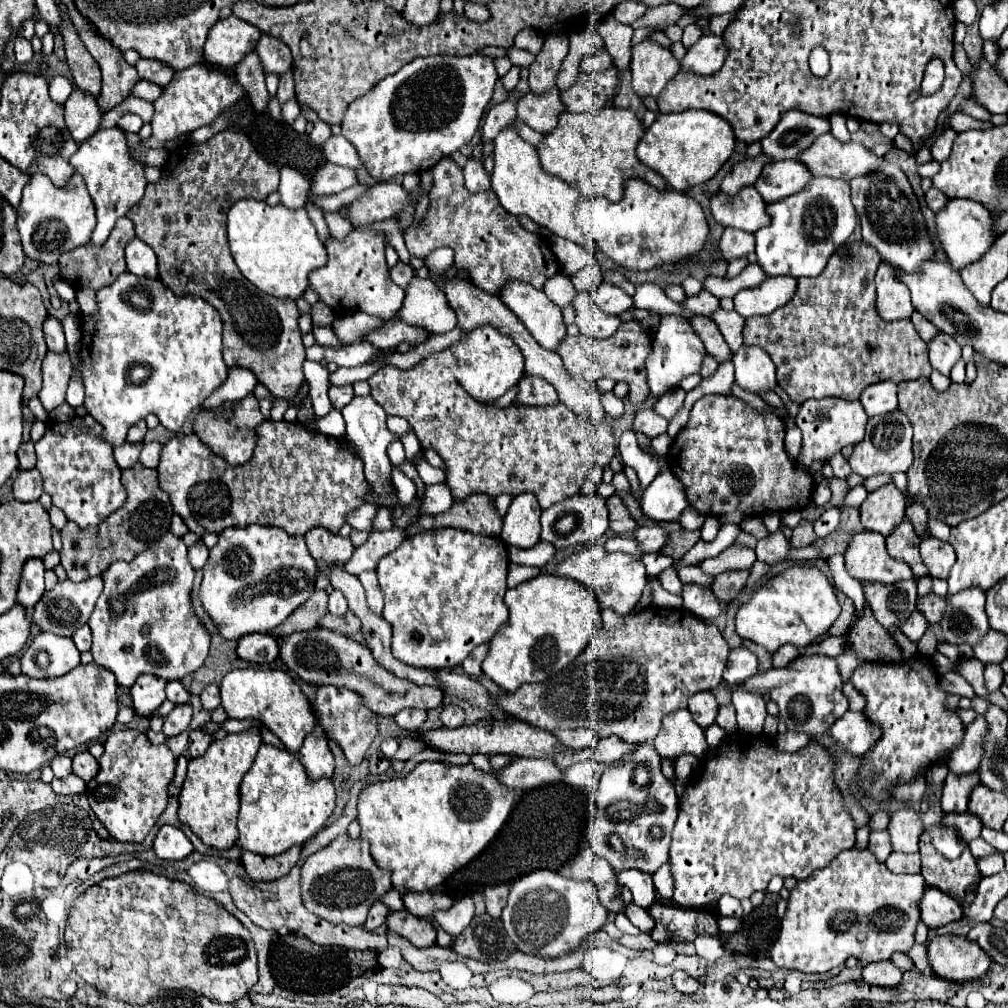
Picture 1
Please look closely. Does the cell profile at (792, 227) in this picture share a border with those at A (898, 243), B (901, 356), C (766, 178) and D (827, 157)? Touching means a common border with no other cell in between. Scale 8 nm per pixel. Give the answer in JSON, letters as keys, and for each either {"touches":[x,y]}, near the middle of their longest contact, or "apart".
{"A":{"touches":[853,206]},"B":{"touches":[823,268]},"C":{"touches":[792,195]},"D":{"touches":[833,178]}}

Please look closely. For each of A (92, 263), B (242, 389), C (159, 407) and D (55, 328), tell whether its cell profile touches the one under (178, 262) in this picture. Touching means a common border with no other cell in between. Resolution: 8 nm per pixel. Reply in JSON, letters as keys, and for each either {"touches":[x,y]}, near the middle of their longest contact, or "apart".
{"A":{"touches":[133,223]},"B":{"touches":[248,370]},"C":{"touches":[207,305]},"D":"apart"}

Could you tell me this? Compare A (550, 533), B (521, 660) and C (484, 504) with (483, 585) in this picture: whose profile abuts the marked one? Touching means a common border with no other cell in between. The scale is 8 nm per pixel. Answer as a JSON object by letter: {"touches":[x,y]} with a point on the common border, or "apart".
{"A":"apart","B":{"touches":[508,616]},"C":{"touches":[456,528]}}

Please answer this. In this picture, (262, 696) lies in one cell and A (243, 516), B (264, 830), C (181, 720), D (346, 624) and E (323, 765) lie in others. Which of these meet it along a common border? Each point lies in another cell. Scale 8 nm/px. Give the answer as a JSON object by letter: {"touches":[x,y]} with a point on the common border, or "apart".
{"A":"apart","B":{"touches":[291,752]},"C":"apart","D":"apart","E":{"touches":[303,740]}}

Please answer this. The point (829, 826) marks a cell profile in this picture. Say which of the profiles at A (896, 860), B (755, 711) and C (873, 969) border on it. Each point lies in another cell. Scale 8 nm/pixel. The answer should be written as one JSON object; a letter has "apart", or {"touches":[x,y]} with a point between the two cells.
{"A":"apart","B":{"touches":[750,735]},"C":"apart"}

